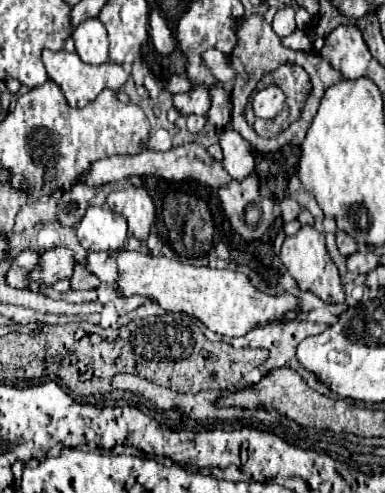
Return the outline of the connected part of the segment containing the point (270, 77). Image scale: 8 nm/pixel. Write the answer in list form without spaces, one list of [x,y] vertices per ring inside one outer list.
[[[284,65],[273,72],[266,73],[256,89],[258,91],[272,84],[278,85],[284,91],[286,103],[304,103],[306,95],[312,89],[308,73],[298,65]]]

